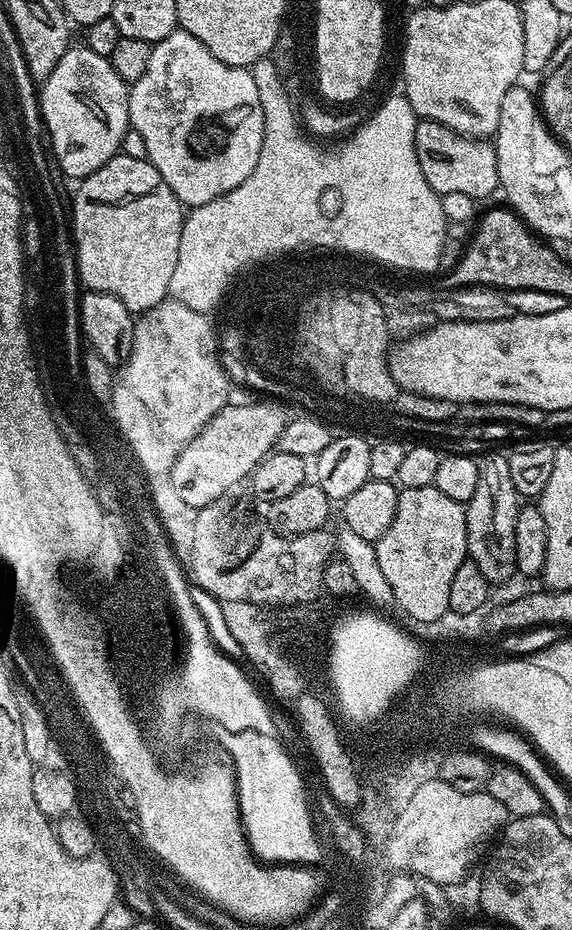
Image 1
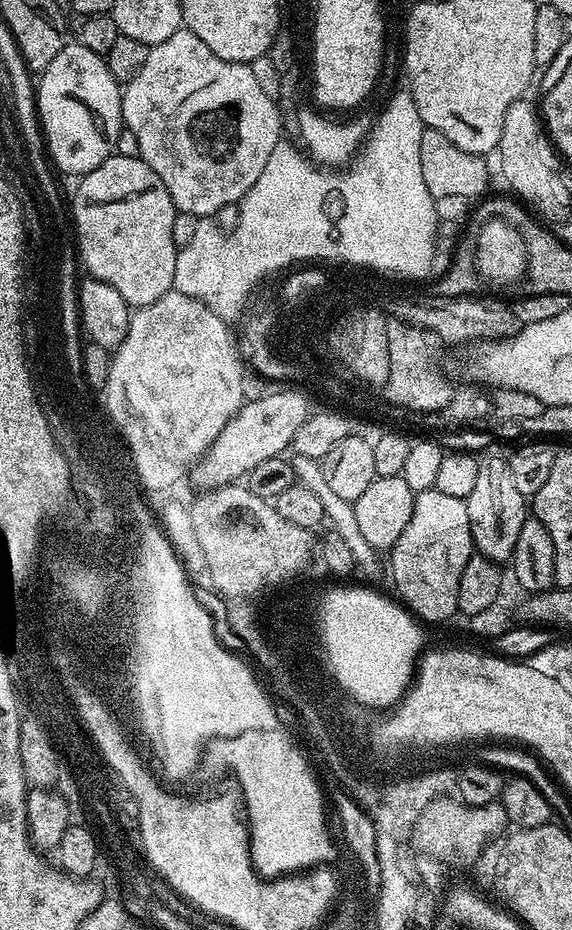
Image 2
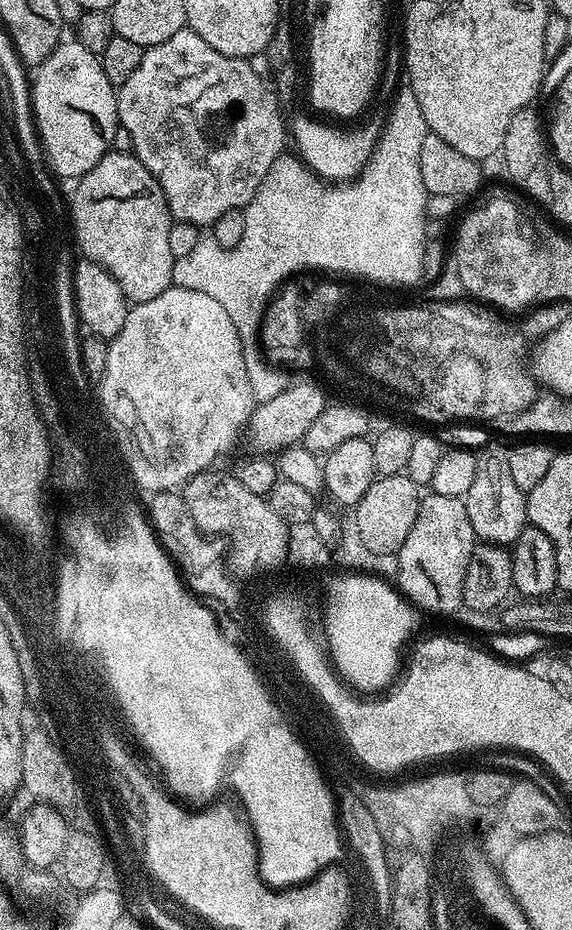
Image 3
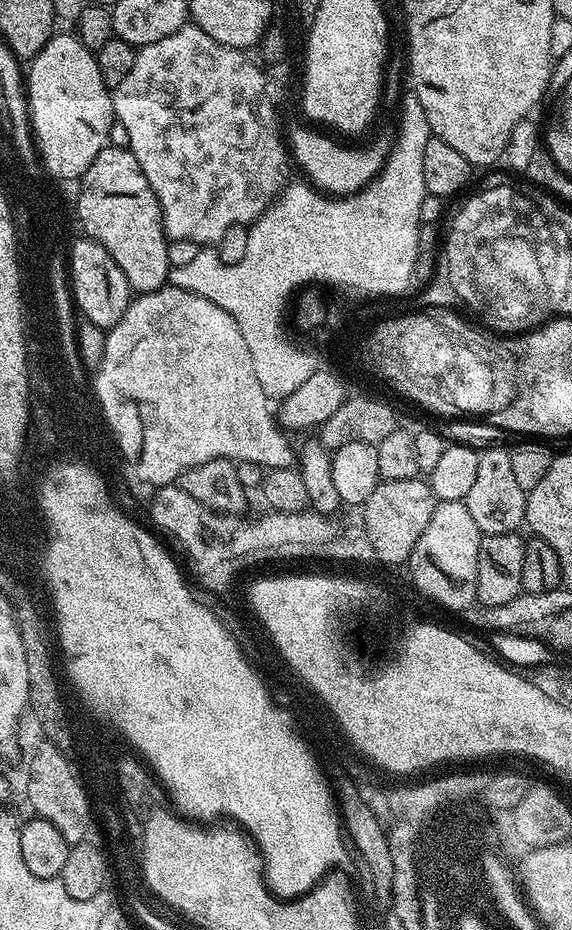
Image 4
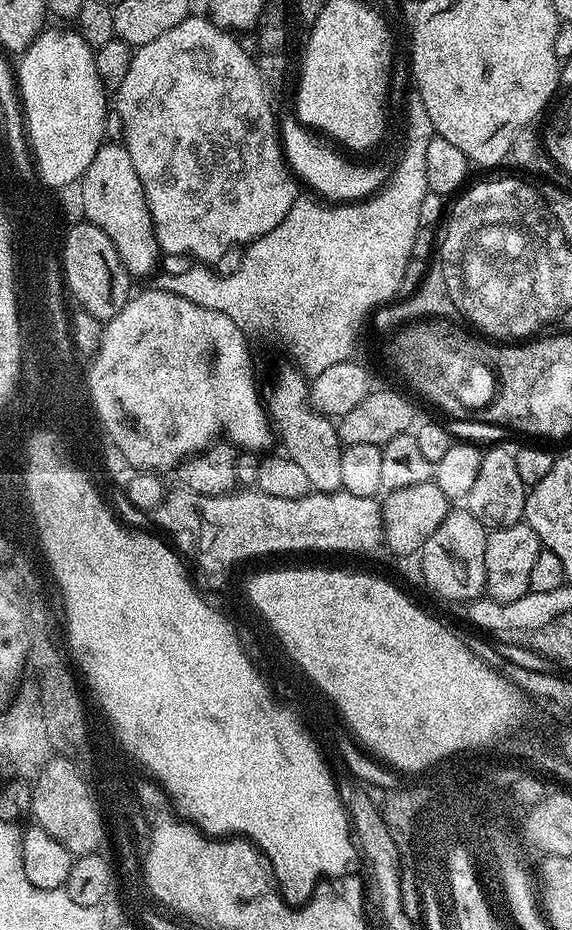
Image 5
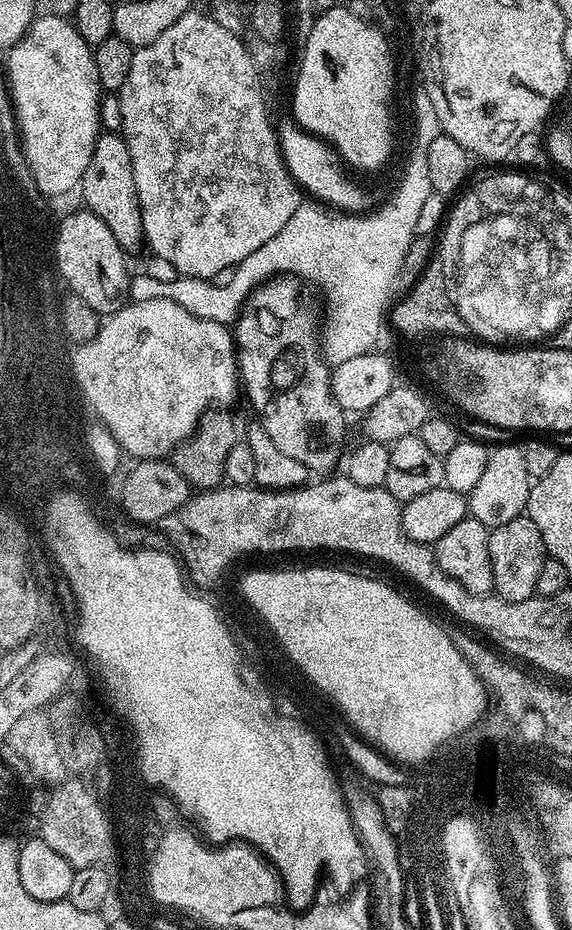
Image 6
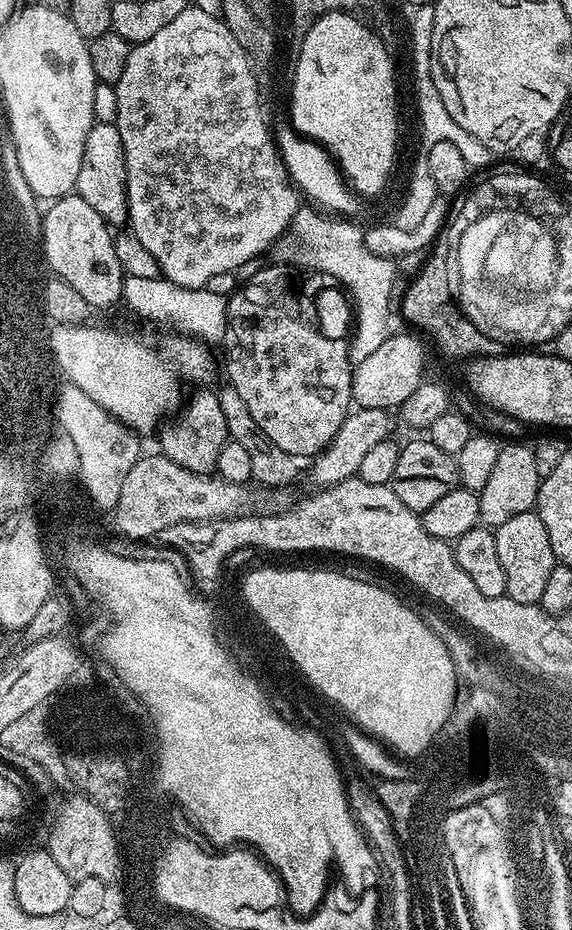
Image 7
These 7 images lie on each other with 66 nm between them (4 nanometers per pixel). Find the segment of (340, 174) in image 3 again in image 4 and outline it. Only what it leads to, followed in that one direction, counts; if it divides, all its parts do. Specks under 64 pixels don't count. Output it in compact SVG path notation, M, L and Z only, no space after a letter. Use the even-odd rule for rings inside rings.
M390 122L382 125L382 131L364 146L344 146L336 142L331 135L305 130L289 134L288 146L291 155L293 152L299 166L310 176L308 178L317 189L335 196L352 195L377 176L382 168L384 155L392 152L395 125Z

